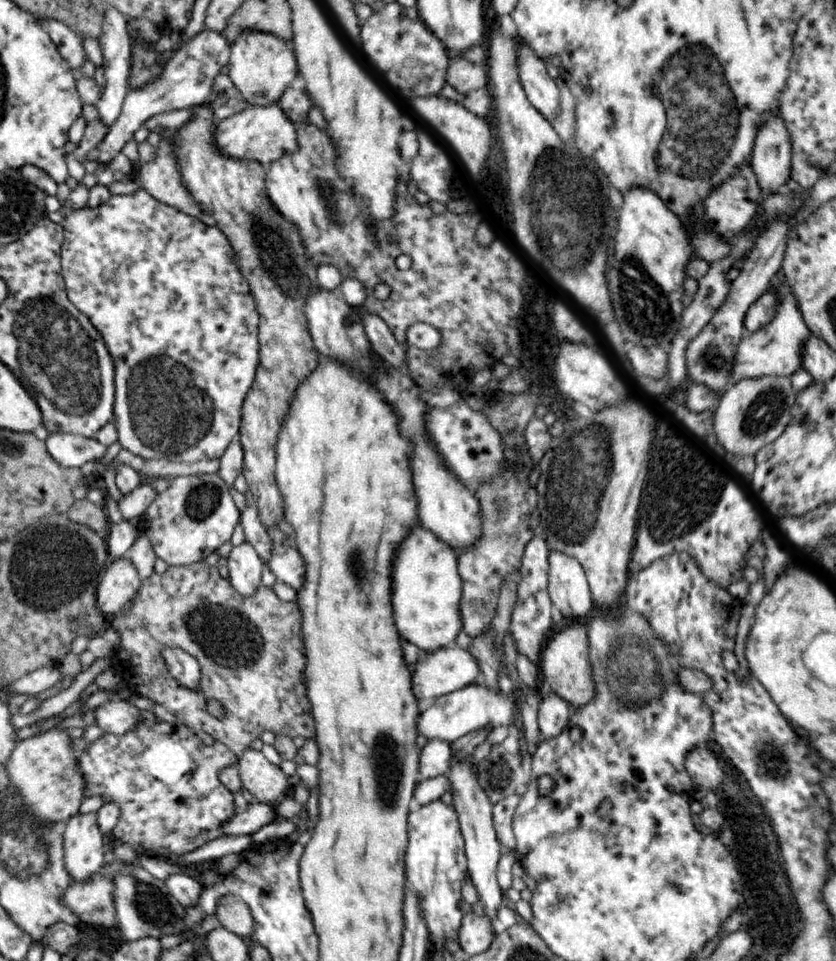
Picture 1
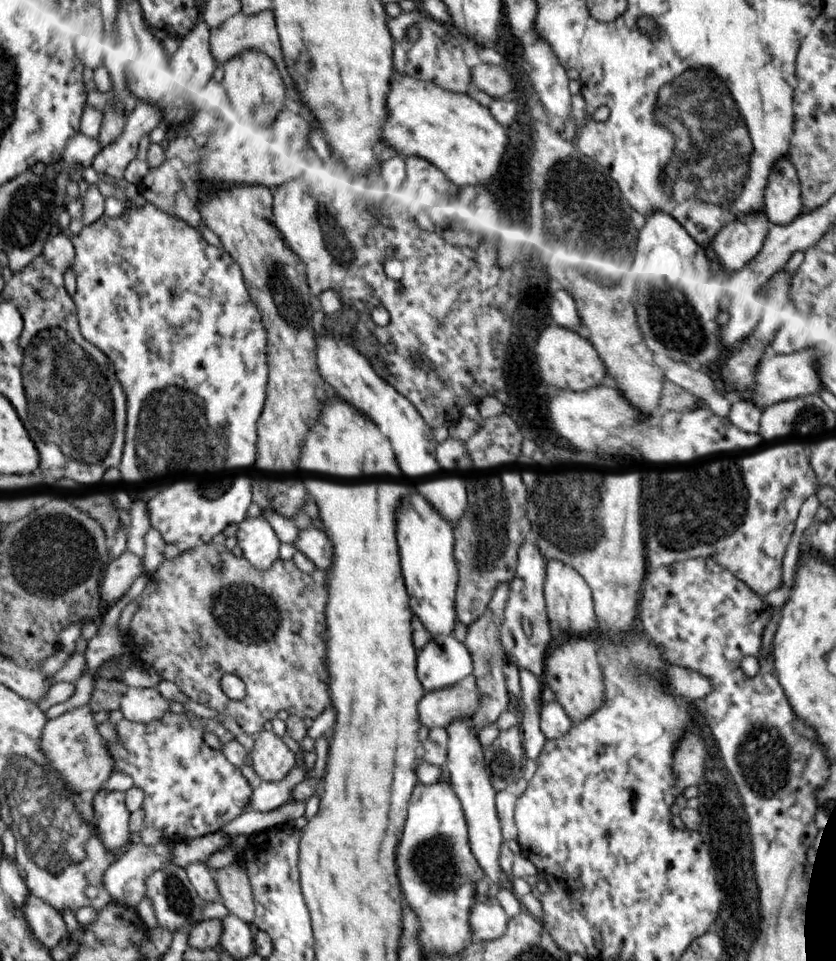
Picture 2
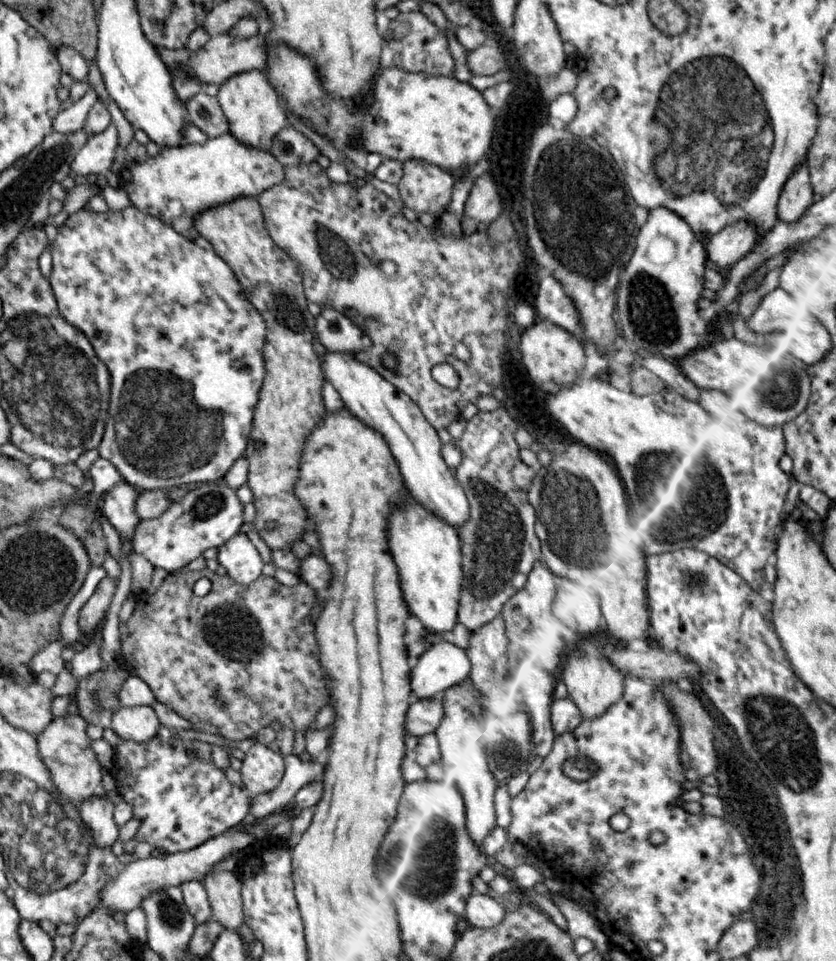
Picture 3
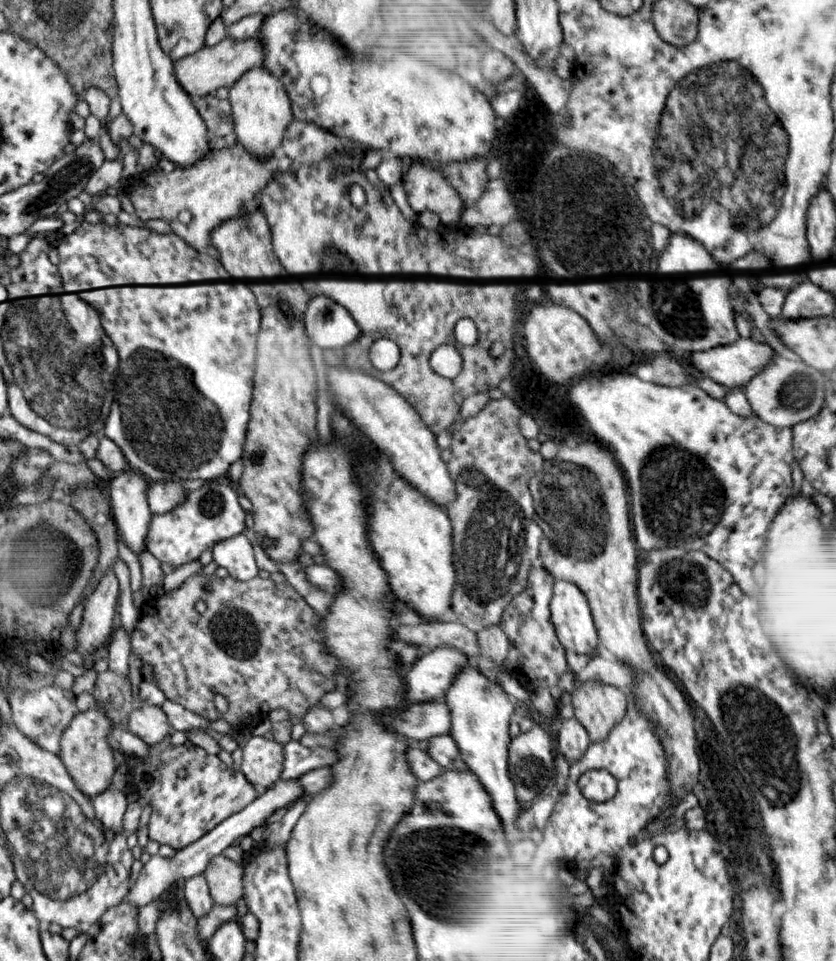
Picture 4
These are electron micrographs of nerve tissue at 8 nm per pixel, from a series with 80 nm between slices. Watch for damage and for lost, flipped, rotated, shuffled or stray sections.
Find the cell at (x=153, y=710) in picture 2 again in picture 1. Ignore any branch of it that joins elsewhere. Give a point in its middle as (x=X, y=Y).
(x=118, y=717)

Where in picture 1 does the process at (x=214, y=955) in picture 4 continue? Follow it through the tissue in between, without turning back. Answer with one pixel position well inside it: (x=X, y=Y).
(x=231, y=953)

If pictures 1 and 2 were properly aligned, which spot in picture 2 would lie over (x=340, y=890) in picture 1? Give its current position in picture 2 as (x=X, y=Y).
(x=333, y=873)

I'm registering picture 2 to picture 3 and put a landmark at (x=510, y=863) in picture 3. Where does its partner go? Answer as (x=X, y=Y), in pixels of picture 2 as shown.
(x=517, y=873)

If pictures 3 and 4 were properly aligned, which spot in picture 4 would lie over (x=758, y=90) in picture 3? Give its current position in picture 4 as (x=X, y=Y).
(x=763, y=93)

